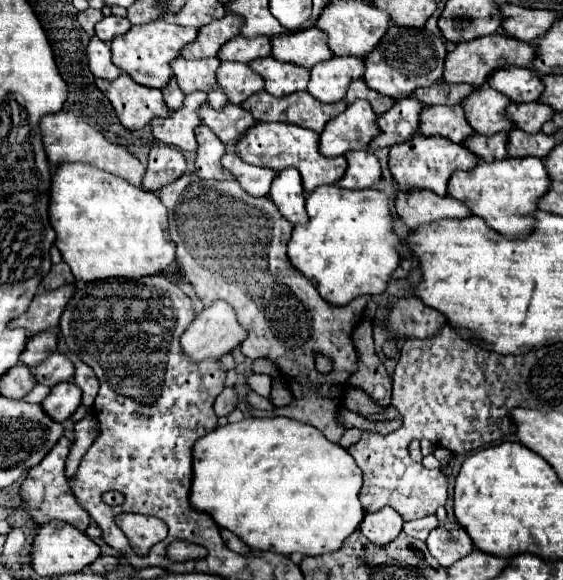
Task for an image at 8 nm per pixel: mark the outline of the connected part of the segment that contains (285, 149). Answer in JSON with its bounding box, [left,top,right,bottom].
[235,124,347,192]

